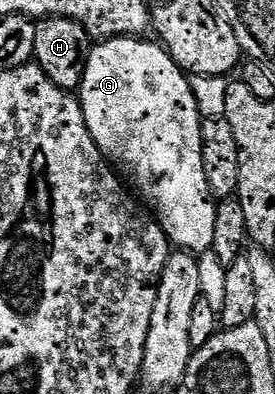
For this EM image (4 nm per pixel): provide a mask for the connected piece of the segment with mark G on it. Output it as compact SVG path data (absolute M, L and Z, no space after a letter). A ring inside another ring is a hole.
M137 37L100 40L89 55L77 96L83 106L89 135L93 135L104 157L133 189L135 184L134 192L153 214L154 220L159 222L168 242L180 250L200 255L210 250L214 243L217 204L205 179L203 166L204 118L199 117L199 101L191 90L188 74L180 69L162 44L147 40Z

